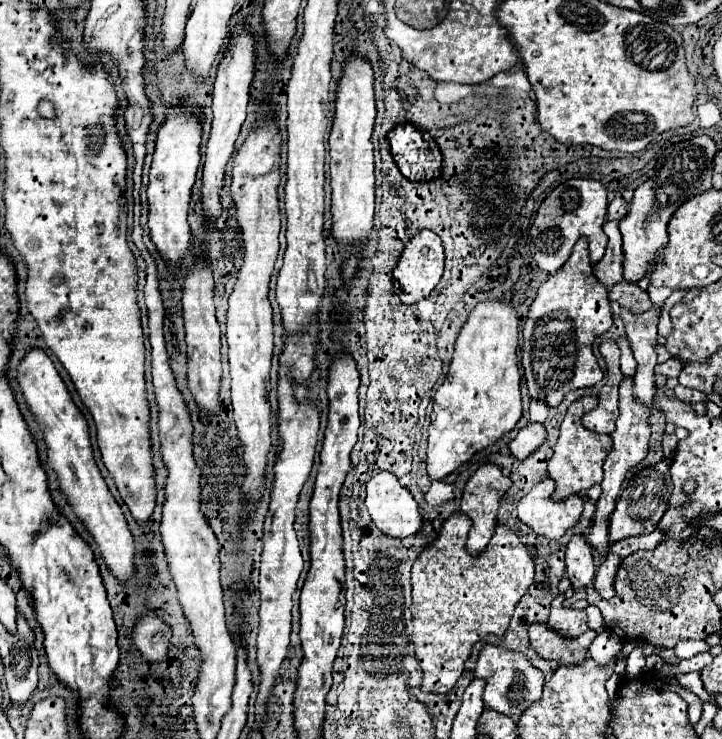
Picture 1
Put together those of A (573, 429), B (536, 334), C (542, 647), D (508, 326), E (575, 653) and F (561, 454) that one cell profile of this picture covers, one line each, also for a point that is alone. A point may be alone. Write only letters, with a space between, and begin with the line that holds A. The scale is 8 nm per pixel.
A F
B
C E
D

